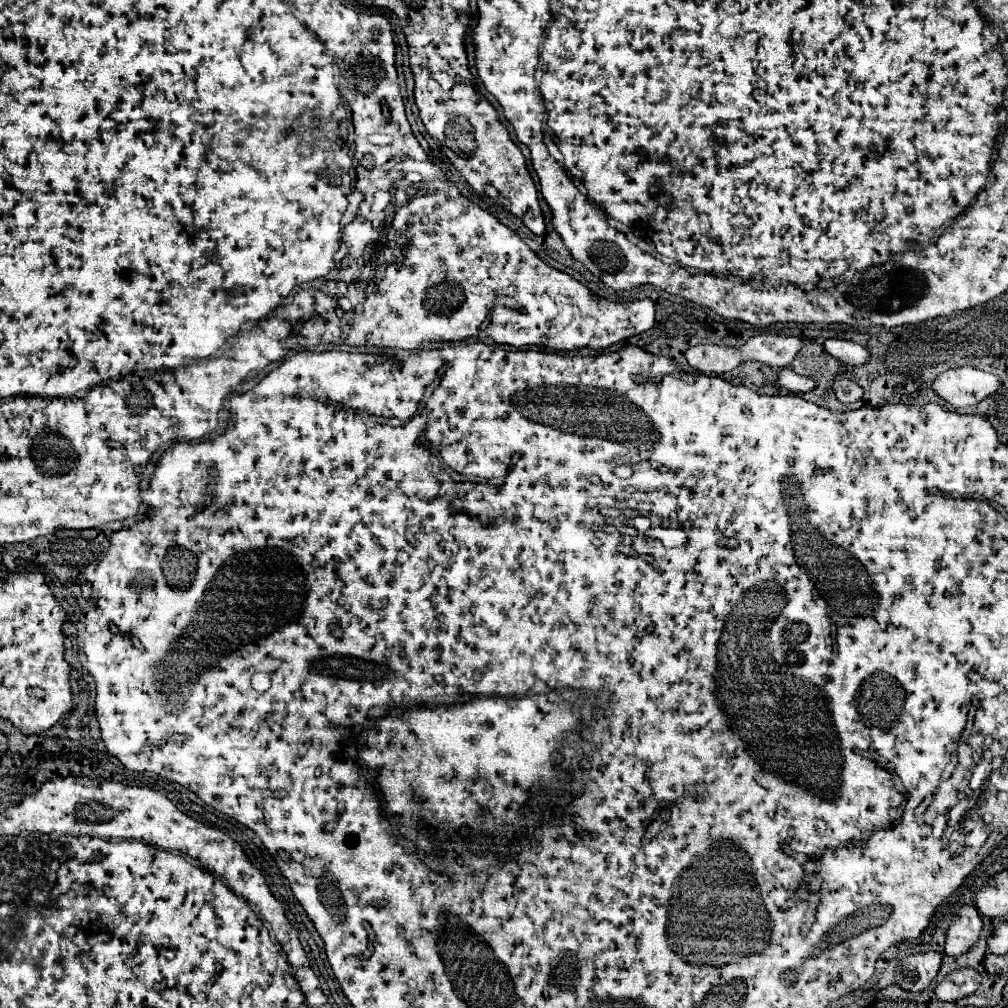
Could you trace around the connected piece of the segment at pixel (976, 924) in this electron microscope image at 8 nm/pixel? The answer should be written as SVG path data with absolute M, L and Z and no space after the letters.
M964 906L960 914L952 918L952 924L948 928L946 936L946 950L948 956L960 956L968 952L980 938L982 930L982 918L974 906Z

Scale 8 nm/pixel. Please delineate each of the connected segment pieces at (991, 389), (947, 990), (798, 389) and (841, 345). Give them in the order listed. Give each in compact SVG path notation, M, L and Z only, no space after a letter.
M964 366L948 370L942 376L938 376L932 388L954 408L968 408L994 394L998 386L1000 380L994 374L972 366Z
M974 968L954 970L936 986L936 996L942 1002L954 1002L958 998L974 994L976 988L980 986L980 980L982 980L982 976Z
M784 368L780 372L780 386L786 388L788 392L792 394L804 394L804 392L810 392L812 390L812 378L804 378L804 376L798 376L796 372Z
M830 338L824 342L825 350L838 359L846 368L862 365L869 359L869 353L864 346L850 342L850 340L836 340Z

